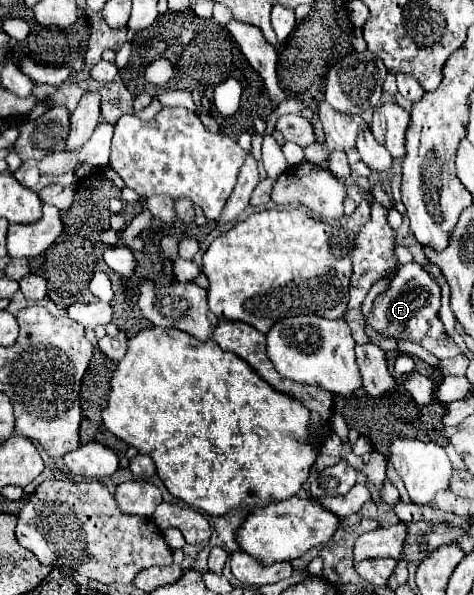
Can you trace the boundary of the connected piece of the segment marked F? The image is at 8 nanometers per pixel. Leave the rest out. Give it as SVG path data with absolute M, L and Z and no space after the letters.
M418 263L400 265L392 283L376 297L372 313L366 319L366 327L394 339L408 341L420 341L424 337L446 339L448 333L444 331L444 323L438 317L438 309L442 303L440 299L442 299L440 285L436 279L428 275L424 267L420 267Z

